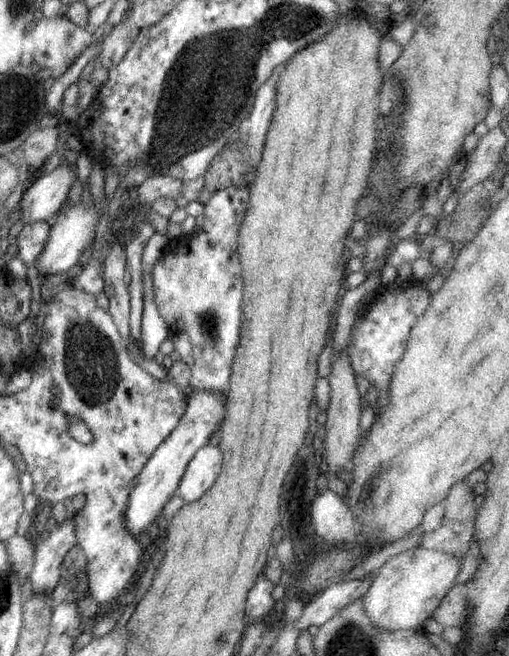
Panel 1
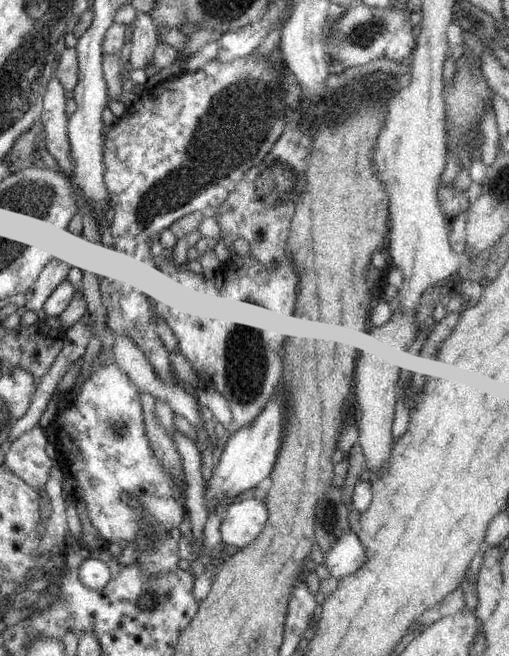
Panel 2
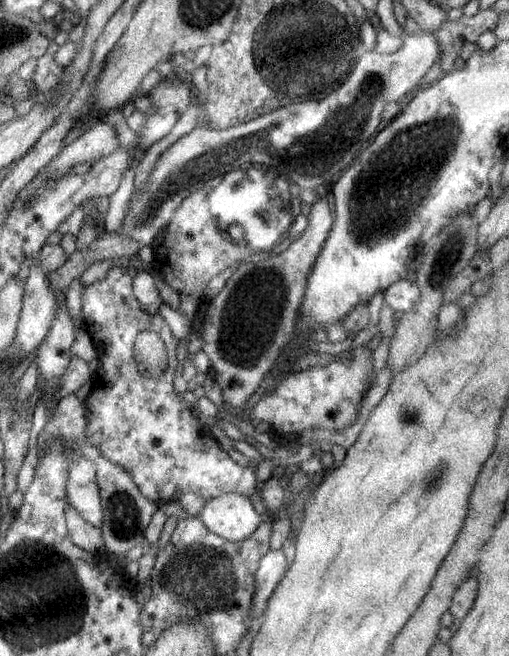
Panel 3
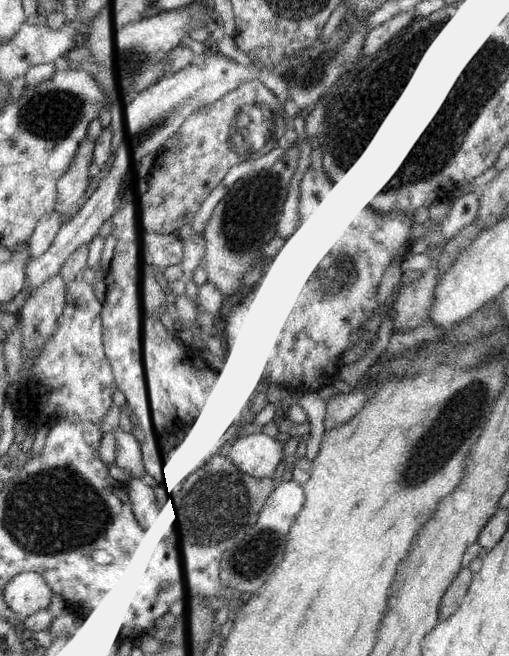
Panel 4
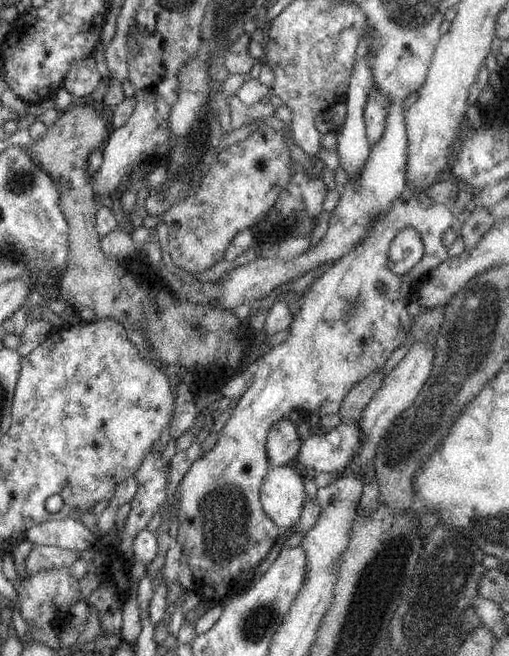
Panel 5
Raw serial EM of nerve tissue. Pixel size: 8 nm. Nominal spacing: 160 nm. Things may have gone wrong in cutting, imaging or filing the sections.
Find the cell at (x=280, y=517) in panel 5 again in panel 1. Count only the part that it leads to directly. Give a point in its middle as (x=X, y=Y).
(x=203, y=469)

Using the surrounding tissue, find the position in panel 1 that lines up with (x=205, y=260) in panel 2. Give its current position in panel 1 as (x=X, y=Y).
(x=166, y=233)

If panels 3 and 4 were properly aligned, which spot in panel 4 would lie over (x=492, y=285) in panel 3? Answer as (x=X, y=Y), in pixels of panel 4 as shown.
(x=508, y=224)

